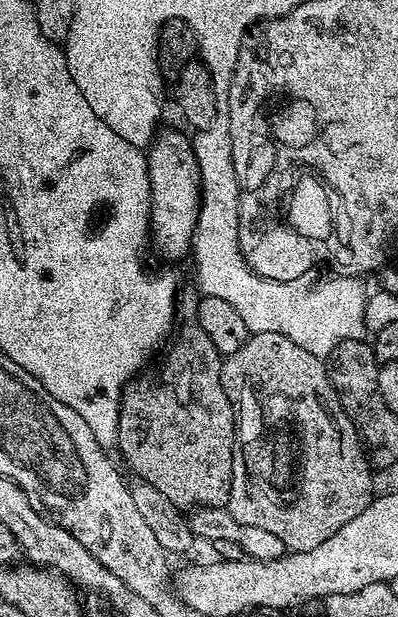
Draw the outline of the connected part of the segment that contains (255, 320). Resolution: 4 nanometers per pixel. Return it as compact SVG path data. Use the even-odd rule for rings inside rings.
M226 156L222 160L222 170L218 170L216 176L206 176L210 178L208 182L200 182L200 215L196 231L192 237L191 257L196 257L196 282L199 293L203 296L219 296L220 299L228 301L237 312L242 315L249 335L262 332L278 332L282 338L289 338L302 348L306 348L311 354L328 356L330 348L333 347L337 339L342 339L345 335L365 333L360 326L352 326L352 322L360 322L363 316L360 314L360 298L352 298L352 310L356 310L356 318L348 318L348 298L329 298L329 293L324 288L318 290L307 290L300 288L296 293L296 302L292 302L292 310L284 310L284 288L288 283L275 282L262 275L254 273L248 262L244 259L244 254L239 248L238 236L238 216L239 216L239 182L235 175L234 156ZM320 314L324 314L324 334L320 334Z

